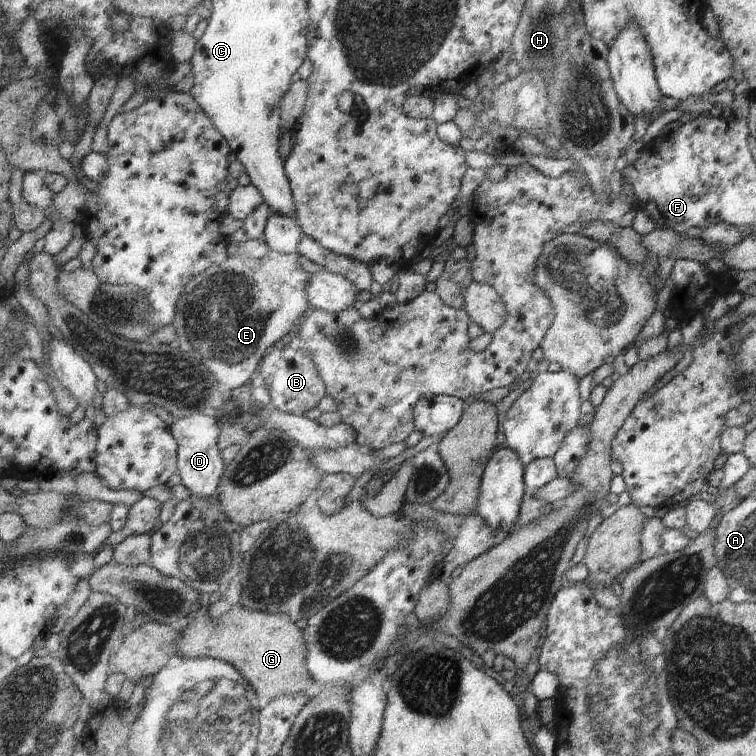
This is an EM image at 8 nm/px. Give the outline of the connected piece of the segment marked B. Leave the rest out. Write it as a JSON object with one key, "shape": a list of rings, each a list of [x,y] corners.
{"shape":[[[285,345],[283,348],[273,350],[263,359],[261,370],[258,373],[264,381],[265,388],[269,390],[272,405],[281,412],[302,416],[307,410],[317,409],[328,394],[327,386],[321,379],[312,356],[304,348],[295,350]]]}

